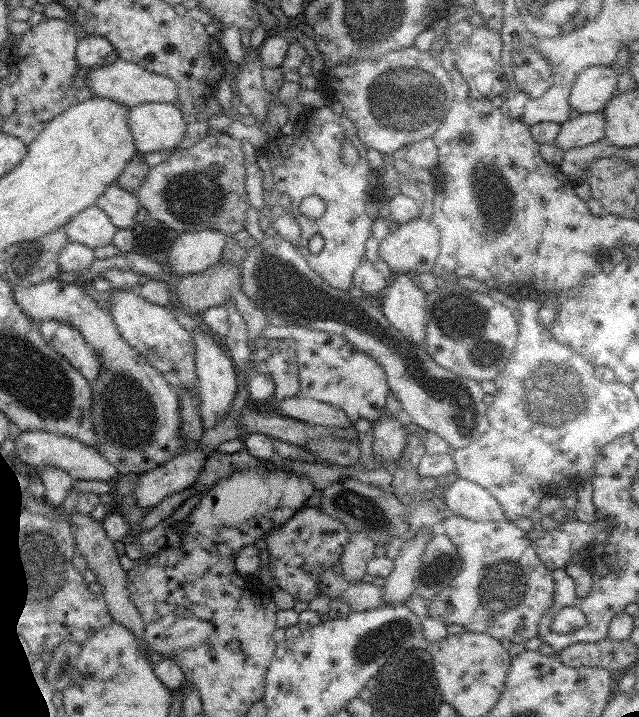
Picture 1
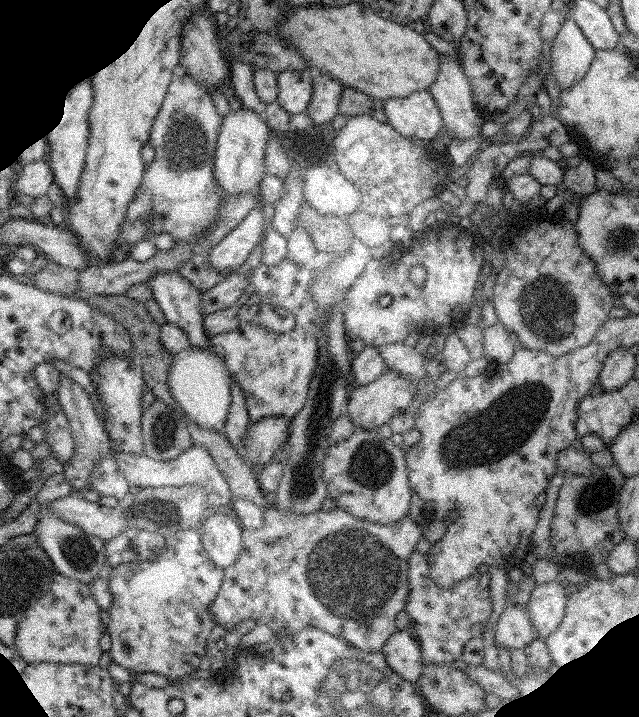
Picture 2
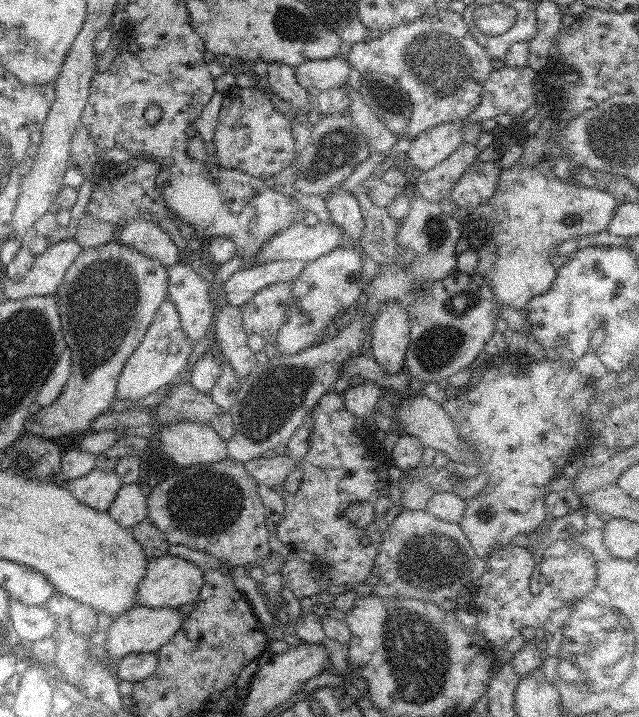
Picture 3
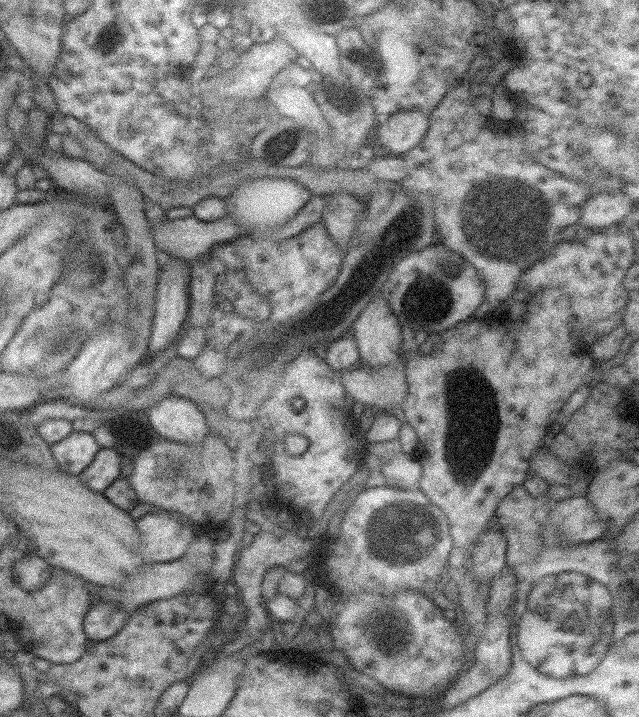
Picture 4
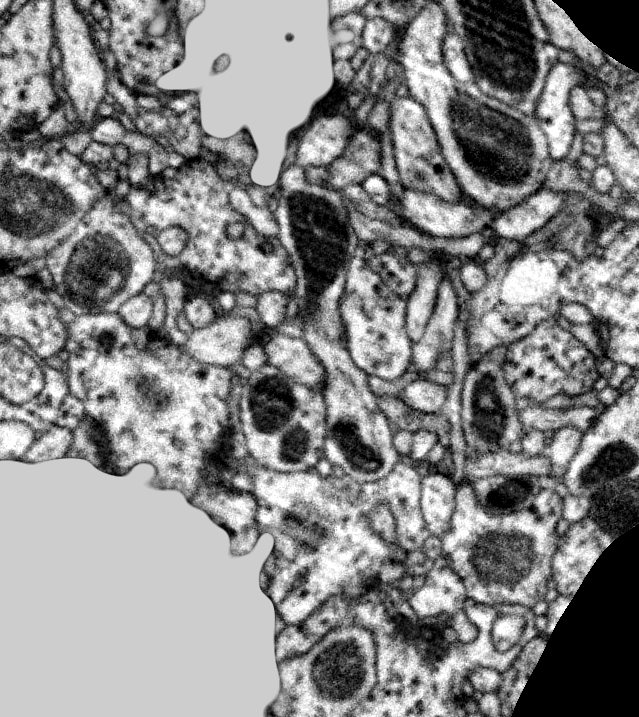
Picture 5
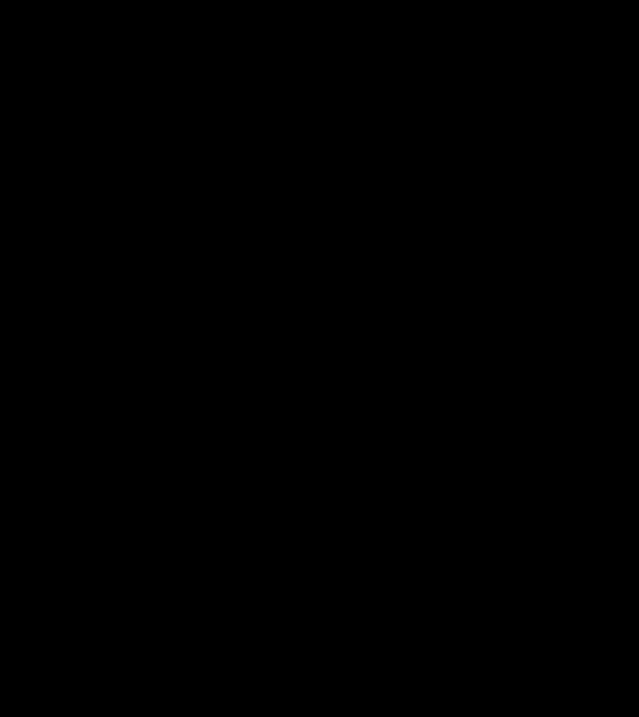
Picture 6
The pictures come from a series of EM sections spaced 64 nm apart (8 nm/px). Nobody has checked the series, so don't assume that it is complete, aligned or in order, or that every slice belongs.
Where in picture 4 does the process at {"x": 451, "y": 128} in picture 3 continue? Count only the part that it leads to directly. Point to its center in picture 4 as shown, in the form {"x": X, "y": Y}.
{"x": 402, "y": 132}

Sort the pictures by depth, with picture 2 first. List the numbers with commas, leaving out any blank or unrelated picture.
2, 4, 1, 5, 3

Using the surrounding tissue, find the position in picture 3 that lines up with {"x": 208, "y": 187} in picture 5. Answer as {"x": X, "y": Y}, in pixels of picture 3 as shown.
{"x": 299, "y": 516}

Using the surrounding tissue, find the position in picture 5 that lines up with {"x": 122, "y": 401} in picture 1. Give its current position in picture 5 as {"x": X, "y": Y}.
{"x": 487, "y": 136}

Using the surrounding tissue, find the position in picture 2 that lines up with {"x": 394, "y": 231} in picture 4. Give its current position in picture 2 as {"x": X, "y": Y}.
{"x": 298, "y": 476}

